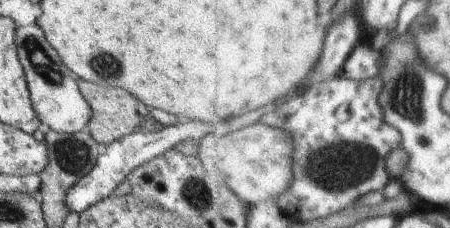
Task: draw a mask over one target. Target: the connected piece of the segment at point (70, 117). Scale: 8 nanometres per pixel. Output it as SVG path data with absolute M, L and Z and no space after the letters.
M38 25L17 26L16 54L23 68L27 89L35 117L52 131L71 135L87 128L91 119L90 105L77 86L78 77L59 59L56 51L45 41Z

